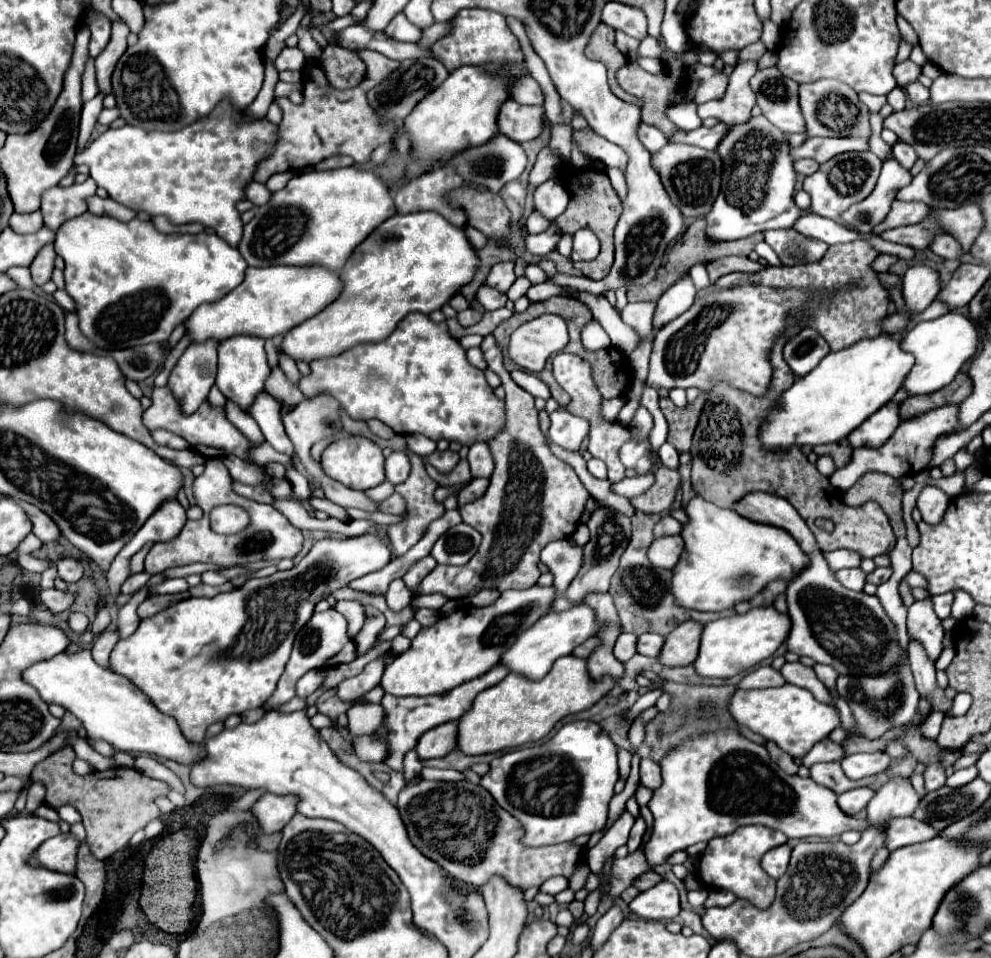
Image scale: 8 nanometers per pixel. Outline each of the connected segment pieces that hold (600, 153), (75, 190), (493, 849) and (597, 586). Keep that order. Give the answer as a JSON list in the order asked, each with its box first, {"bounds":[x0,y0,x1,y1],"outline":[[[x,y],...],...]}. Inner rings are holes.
[{"bounds":[573,126,627,172],"outline":[[[589,126],[583,128],[583,130],[573,130],[573,140],[575,140],[579,152],[587,160],[599,160],[607,168],[615,166],[615,168],[619,168],[623,172],[626,170],[627,154],[621,150],[621,146],[601,138]]]},{"bounds":[41,178,97,228],"outline":[[[89,178],[83,184],[73,184],[69,187],[55,186],[43,194],[41,212],[47,228],[59,228],[63,222],[83,214],[87,210],[85,198],[93,196],[97,184]]]},{"bounds":[397,780,585,890],"outline":[[[421,780],[413,786],[405,786],[399,792],[397,808],[399,808],[401,820],[409,832],[409,840],[413,842],[413,846],[423,856],[431,858],[441,868],[445,868],[451,876],[455,876],[463,882],[469,882],[469,884],[483,886],[489,882],[489,878],[499,876],[509,886],[527,890],[533,886],[541,886],[551,876],[571,878],[571,874],[577,870],[577,866],[585,862],[585,848],[577,846],[573,842],[563,842],[563,844],[555,844],[555,846],[539,846],[539,848],[525,846],[521,842],[523,832],[525,832],[521,822],[517,818],[511,818],[511,814],[507,810],[503,810],[487,790],[483,790],[477,784],[465,782],[465,780],[463,782]]]},{"bounds":[565,506,631,604],"outline":[[[601,506],[595,512],[591,512],[587,528],[591,532],[591,540],[585,546],[585,562],[565,592],[567,598],[575,604],[581,604],[585,594],[591,590],[599,590],[599,592],[609,590],[609,580],[619,566],[619,558],[621,558],[623,550],[627,548],[627,542],[631,540],[631,518],[609,506]]]}]

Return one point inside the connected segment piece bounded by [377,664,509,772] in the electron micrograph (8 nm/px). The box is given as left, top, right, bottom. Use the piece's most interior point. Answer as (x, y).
(407, 718)

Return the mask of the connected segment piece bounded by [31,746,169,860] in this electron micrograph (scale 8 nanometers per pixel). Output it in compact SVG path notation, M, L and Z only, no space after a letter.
M71 746L57 750L55 754L47 756L33 768L31 780L45 784L47 790L45 802L53 808L59 808L63 804L75 806L75 802L79 802L79 806L75 808L83 816L83 826L89 834L89 840L85 838L85 842L89 844L95 858L105 860L117 852L117 844L129 844L131 836L139 828L145 828L147 822L151 822L161 814L153 800L155 796L165 796L169 786L161 780L153 780L141 774L135 768L121 768L121 766L115 766L105 772L95 770L87 776L75 776L71 768L71 758L75 758Z

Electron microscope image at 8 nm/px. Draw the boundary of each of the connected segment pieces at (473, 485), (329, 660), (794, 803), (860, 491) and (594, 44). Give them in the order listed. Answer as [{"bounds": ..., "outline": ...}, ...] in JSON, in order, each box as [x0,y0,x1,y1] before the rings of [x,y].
[{"bounds":[459,478,489,506],"outline":[[[473,478],[463,490],[459,490],[459,506],[465,506],[467,502],[475,502],[485,494],[489,486],[489,478]]]},{"bounds":[263,610,355,710],"outline":[[[327,610],[327,612],[315,612],[311,616],[311,620],[299,630],[295,644],[293,644],[293,652],[291,658],[287,662],[287,668],[279,680],[279,686],[275,690],[275,694],[265,702],[263,710],[279,710],[283,704],[287,704],[293,696],[295,696],[295,684],[297,680],[313,670],[313,668],[325,668],[325,666],[333,666],[333,664],[343,664],[343,662],[351,662],[355,658],[355,642],[349,638],[347,634],[347,622],[345,618],[337,612],[337,610]]]},{"bounds":[643,730,867,868],"outline":[[[719,730],[715,734],[703,734],[691,742],[685,742],[681,748],[661,760],[661,772],[663,786],[653,792],[649,802],[649,810],[655,816],[655,826],[649,842],[643,848],[651,868],[665,864],[667,858],[677,850],[685,850],[697,842],[709,842],[717,836],[727,836],[743,824],[761,824],[787,834],[787,838],[831,838],[841,836],[847,830],[861,832],[863,826],[867,826],[867,820],[853,818],[839,808],[837,794],[833,790],[819,786],[811,778],[785,774],[775,762],[771,762],[765,746],[755,744],[733,730]]]},{"bounds":[843,472,905,536],"outline":[[[871,472],[859,478],[859,482],[843,494],[843,502],[849,506],[861,506],[869,500],[875,500],[885,514],[891,520],[891,526],[895,530],[895,536],[905,536],[905,522],[903,522],[903,512],[901,512],[901,488],[897,486],[895,478]]]},{"bounds":[585,24,627,84],"outline":[[[607,24],[597,26],[597,30],[593,32],[593,36],[585,48],[585,56],[591,60],[599,60],[607,66],[607,72],[611,78],[609,84],[617,84],[615,74],[619,68],[623,68],[627,64],[627,58],[615,46],[615,30]]]}]

